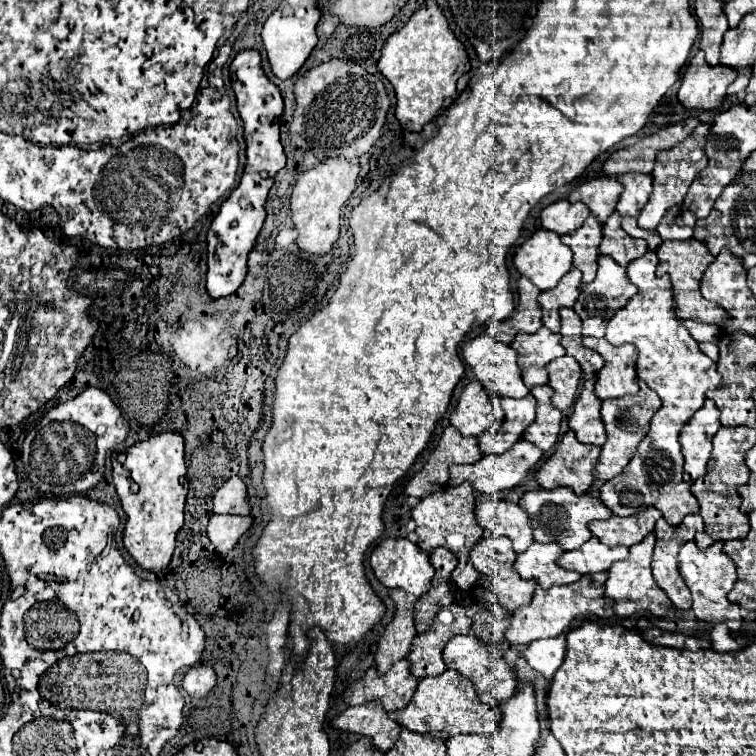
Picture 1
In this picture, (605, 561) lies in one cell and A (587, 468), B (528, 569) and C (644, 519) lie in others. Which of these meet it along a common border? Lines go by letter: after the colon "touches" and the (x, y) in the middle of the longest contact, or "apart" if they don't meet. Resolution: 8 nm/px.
A: apart
B: touches (564, 567)
C: touches (608, 545)

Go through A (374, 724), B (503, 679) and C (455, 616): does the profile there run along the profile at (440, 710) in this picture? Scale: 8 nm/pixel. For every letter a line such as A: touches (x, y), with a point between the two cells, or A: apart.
A: touches (395, 720)
B: touches (473, 688)
C: touches (432, 675)

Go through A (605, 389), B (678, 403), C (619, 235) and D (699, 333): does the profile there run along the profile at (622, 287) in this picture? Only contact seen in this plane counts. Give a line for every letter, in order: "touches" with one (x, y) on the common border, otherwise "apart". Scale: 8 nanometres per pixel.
A: touches (594, 336)
B: touches (627, 302)
C: touches (613, 259)
D: apart

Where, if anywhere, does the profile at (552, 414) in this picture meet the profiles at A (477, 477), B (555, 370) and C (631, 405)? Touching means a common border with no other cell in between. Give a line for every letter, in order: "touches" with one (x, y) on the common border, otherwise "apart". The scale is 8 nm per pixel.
A: touches (533, 445)
B: touches (551, 399)
C: apart

